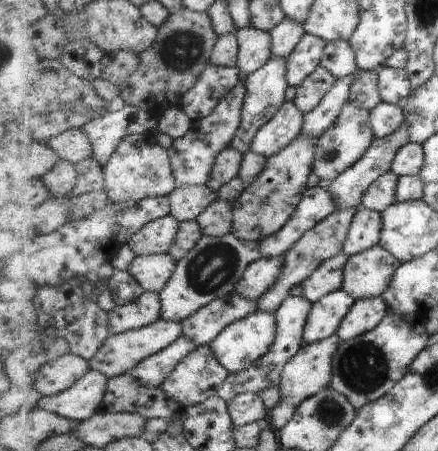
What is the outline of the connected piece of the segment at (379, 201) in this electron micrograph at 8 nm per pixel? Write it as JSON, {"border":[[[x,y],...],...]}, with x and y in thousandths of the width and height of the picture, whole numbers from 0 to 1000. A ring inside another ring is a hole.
{"border":[[[900,379],[868,392],[836,428],[829,459],[877,472],[906,448],[913,401],[916,390]]]}

